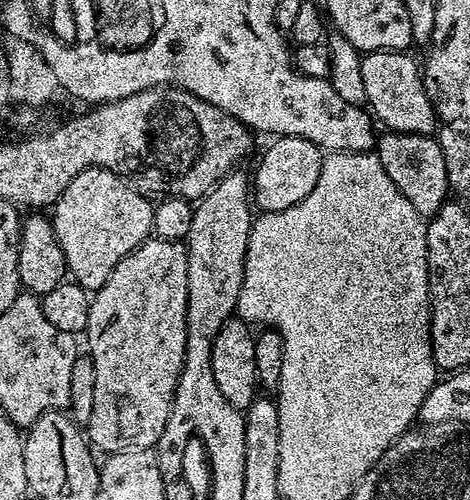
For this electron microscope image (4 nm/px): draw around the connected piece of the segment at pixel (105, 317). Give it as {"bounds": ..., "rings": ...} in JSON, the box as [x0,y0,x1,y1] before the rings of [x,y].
{"bounds":[86,238,188,454],"rings":[[[149,238],[131,252],[118,266],[114,266],[114,274],[104,285],[95,289],[90,306],[90,322],[86,329],[88,336],[87,355],[94,362],[94,410],[90,410],[90,422],[86,425],[86,436],[93,449],[101,448],[104,454],[113,452],[129,452],[130,450],[155,449],[162,438],[162,430],[166,430],[166,422],[170,418],[172,400],[176,397],[184,359],[186,358],[186,302],[188,301],[188,245],[179,240],[161,240]]]}

